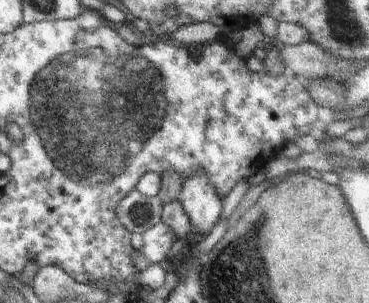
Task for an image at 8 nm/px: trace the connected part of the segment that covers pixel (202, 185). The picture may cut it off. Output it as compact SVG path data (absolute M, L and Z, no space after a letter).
M205 174L186 178L177 200L189 216L193 232L201 230L207 234L221 220L222 202Z

